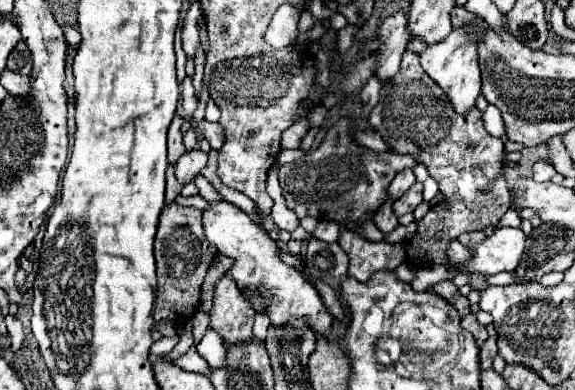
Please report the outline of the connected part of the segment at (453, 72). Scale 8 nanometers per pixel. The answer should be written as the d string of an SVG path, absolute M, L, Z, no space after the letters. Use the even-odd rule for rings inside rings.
M452 30L450 36L434 46L428 46L422 54L420 54L420 64L424 68L424 72L438 82L438 86L446 92L448 100L452 102L454 110L458 114L468 114L468 110L472 110L476 106L476 100L480 96L480 68L478 68L478 54L476 54L476 38L472 38L472 34L468 34L468 30Z

